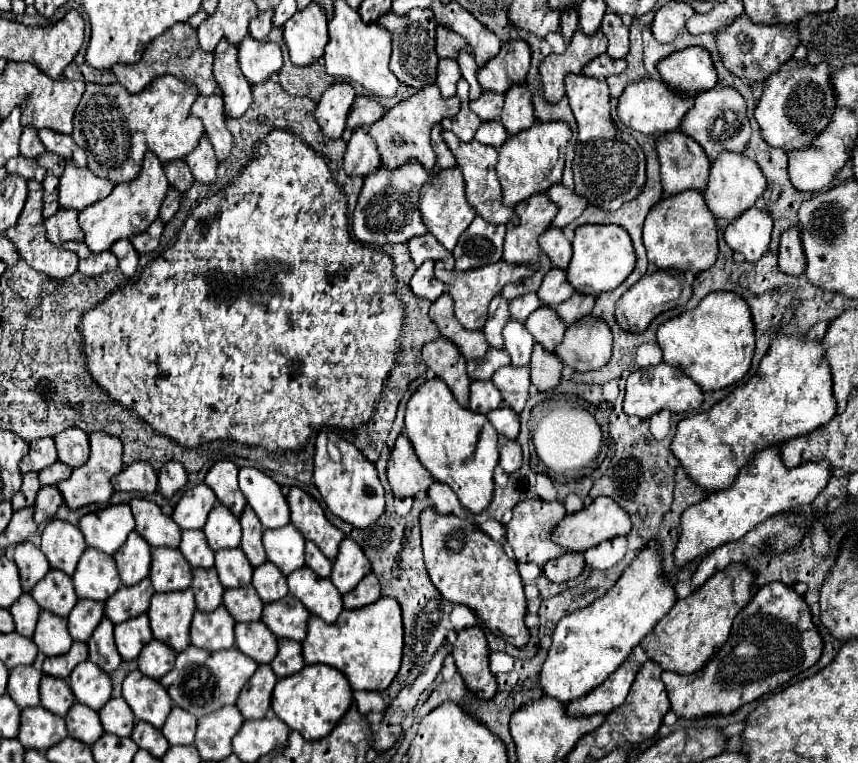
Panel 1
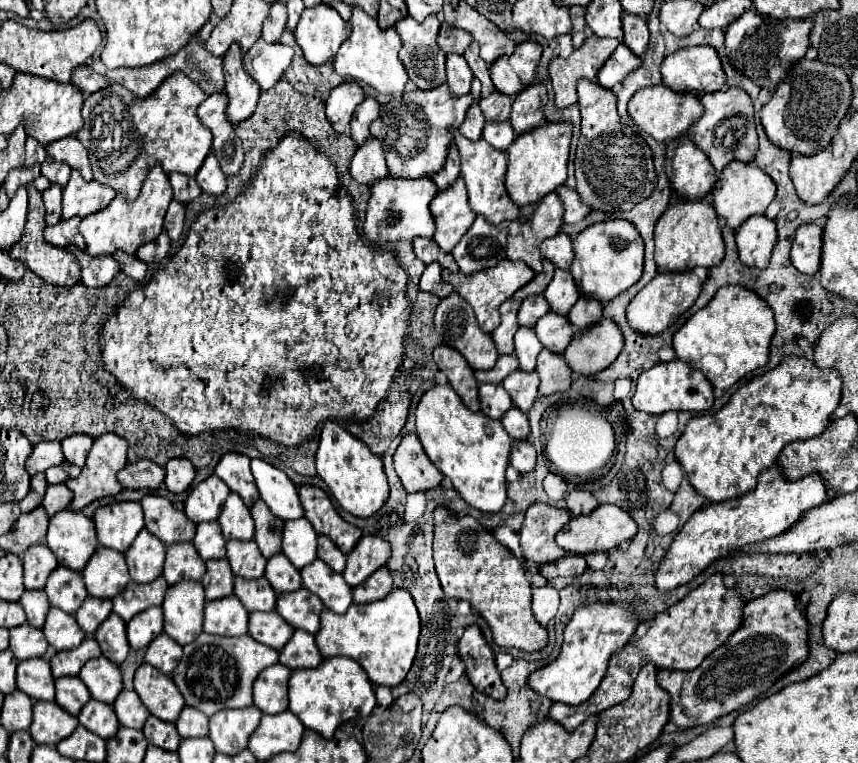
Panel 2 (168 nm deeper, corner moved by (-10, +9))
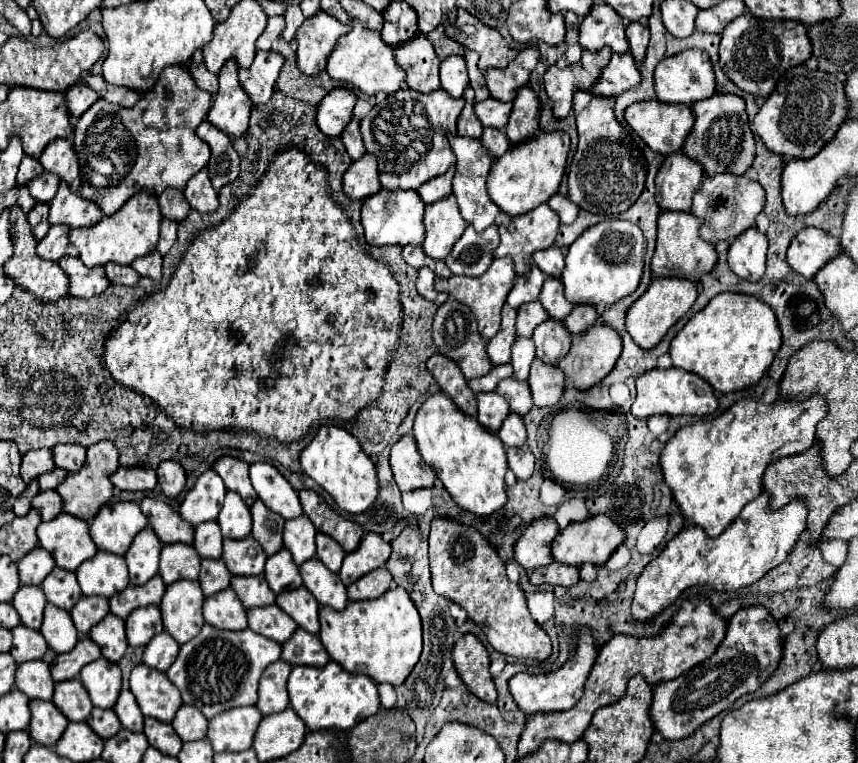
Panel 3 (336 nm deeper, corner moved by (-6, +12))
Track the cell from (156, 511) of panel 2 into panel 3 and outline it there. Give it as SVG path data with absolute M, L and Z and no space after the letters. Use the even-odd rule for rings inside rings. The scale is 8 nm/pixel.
M144 497L140 509L162 543L192 543L194 527L184 521L180 513L172 511L170 505L162 503L156 497Z

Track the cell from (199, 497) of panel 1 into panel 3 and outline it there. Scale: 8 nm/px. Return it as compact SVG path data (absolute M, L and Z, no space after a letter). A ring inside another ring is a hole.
M208 469L202 473L196 481L196 485L186 493L182 505L180 505L180 515L192 525L200 525L204 521L216 519L222 507L226 495L224 481L220 481L218 473Z

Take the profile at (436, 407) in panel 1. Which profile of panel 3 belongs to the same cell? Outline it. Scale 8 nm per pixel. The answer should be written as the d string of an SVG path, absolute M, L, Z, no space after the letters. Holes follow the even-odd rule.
M442 391L430 395L426 403L418 409L416 419L414 419L414 439L418 445L418 451L426 465L430 465L438 479L444 483L452 499L466 511L476 513L476 515L492 515L498 509L504 507L506 503L506 485L504 485L504 475L508 471L506 463L506 447L498 439L496 433L490 433L490 429L482 429L478 421L466 413L462 413L450 397L446 397Z

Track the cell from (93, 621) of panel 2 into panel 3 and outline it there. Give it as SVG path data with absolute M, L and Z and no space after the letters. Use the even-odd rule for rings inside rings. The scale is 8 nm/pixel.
M82 597L74 605L74 609L70 611L78 633L88 633L108 613L110 613L110 609L108 609L108 599L106 597Z

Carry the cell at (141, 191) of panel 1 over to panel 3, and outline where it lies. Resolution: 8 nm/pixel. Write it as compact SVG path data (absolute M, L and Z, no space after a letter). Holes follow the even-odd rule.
M142 191L136 193L118 209L118 213L110 217L102 217L98 225L92 225L90 229L72 229L70 231L70 243L78 247L80 259L88 267L96 265L106 265L108 261L120 263L120 265L130 265L136 257L152 253L158 243L158 233L160 233L160 221L162 213L158 213L158 197L154 193Z

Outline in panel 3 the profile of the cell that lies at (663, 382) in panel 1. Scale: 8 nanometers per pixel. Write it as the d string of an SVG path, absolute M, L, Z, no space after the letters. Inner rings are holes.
M670 367L670 369L650 369L650 373L642 373L636 379L636 399L632 403L632 415L638 419L646 419L650 415L710 415L716 411L718 401L714 389L698 375Z

